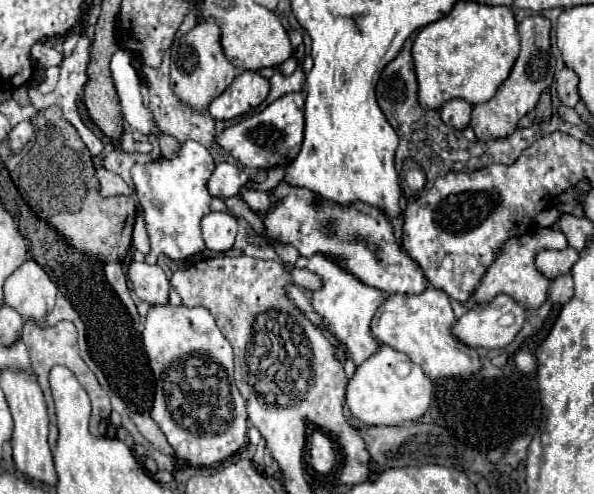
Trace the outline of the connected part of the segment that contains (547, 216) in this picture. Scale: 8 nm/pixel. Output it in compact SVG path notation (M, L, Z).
M543 211L543 213L537 217L537 225L541 225L541 227L553 227L559 217L563 217L561 211Z

